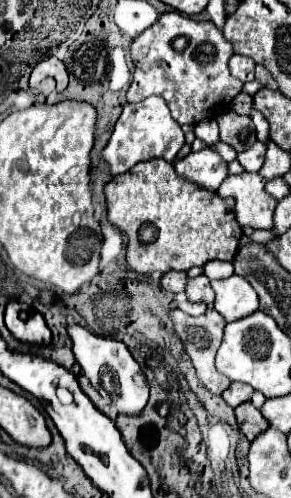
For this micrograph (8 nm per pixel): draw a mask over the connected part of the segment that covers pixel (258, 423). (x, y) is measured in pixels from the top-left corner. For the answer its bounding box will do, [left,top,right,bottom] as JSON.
[236,402,268,442]

